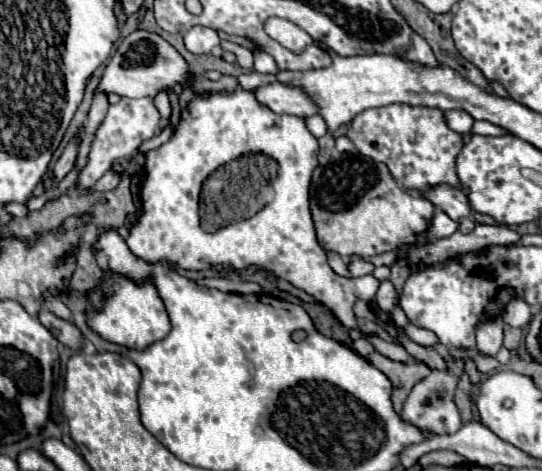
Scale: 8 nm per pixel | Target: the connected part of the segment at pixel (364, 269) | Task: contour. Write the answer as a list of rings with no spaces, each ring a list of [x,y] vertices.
[[[352,257],[348,263],[348,269],[352,275],[368,275],[368,273],[372,273],[374,265],[370,265],[368,261],[364,261],[360,257]]]

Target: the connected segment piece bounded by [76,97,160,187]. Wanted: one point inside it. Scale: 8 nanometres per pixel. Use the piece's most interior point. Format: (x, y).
(131, 121)

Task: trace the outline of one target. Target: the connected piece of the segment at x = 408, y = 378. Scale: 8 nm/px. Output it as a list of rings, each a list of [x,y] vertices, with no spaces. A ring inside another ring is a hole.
[[[378,351],[370,353],[366,357],[366,361],[370,365],[374,365],[376,369],[380,369],[390,379],[390,383],[392,383],[392,405],[394,405],[396,413],[402,411],[402,405],[404,405],[406,397],[410,395],[412,387],[430,373],[430,369],[424,363],[418,363],[414,359],[408,365],[396,363],[396,361],[384,359]]]

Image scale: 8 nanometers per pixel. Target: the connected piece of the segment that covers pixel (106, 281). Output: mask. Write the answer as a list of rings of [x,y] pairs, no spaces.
[[[104,275],[102,289],[106,293],[104,309],[98,313],[92,313],[88,317],[88,325],[98,335],[102,335],[104,339],[108,339],[112,343],[118,343],[118,345],[124,345],[124,347],[136,349],[136,351],[144,351],[146,347],[150,347],[152,343],[156,343],[168,335],[170,319],[168,319],[162,299],[156,295],[156,289],[152,287],[152,283],[136,285],[124,277]]]

